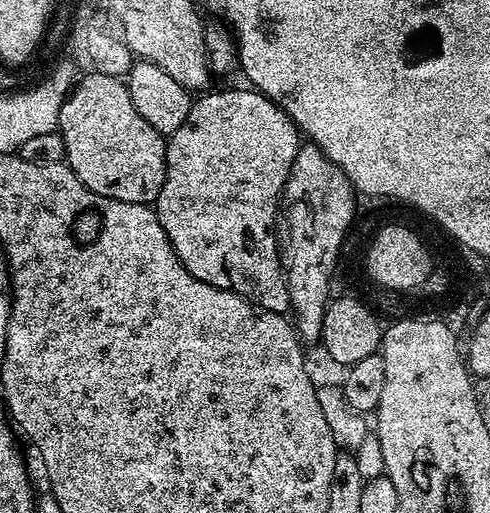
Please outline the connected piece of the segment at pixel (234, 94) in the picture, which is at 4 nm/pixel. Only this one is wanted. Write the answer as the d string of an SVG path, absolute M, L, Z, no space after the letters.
M243 87L230 88L226 92L208 90L193 99L192 109L186 114L186 122L182 122L182 126L178 126L178 130L174 130L167 137L166 178L162 182L162 190L156 199L154 211L157 218L162 222L162 230L166 230L178 258L186 266L186 270L190 270L190 274L194 274L194 278L198 278L210 286L218 286L222 290L237 292L240 296L244 296L247 300L258 305L259 308L284 314L290 308L288 281L282 263L282 248L278 243L278 236L276 240L276 232L272 227L276 224L276 211L279 208L281 211L282 208L284 187L288 181L288 175L292 173L294 158L302 143L302 133L281 105L269 100L268 97L263 96L261 92L255 91L251 87Z

